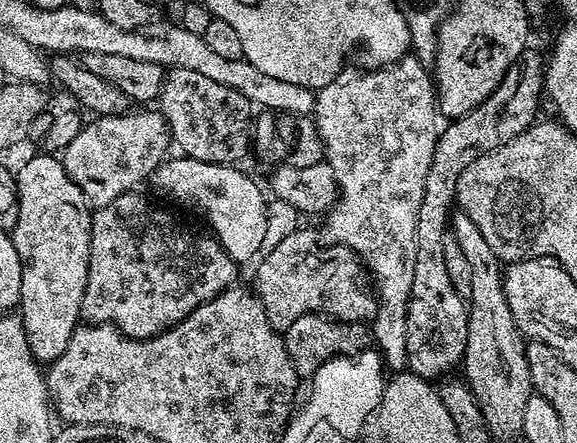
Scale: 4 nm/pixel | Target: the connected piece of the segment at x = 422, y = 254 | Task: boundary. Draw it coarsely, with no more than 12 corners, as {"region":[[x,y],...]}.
{"region":[[526,46],[475,110],[435,142],[405,311],[408,371],[456,373],[467,300],[443,234],[457,179],[535,123],[543,56]]}

